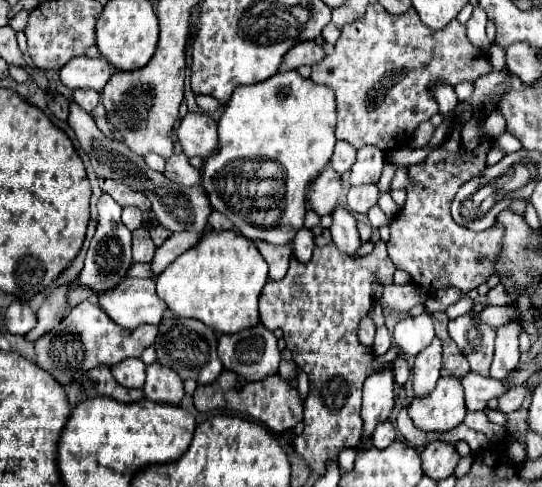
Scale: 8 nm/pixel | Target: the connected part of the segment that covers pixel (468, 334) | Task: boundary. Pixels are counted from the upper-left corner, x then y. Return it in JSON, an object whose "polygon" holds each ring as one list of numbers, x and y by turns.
{"polygon":[[463,315,449,323,449,335,469,361,471,371,479,375,489,375,489,367,493,361,495,331]]}

